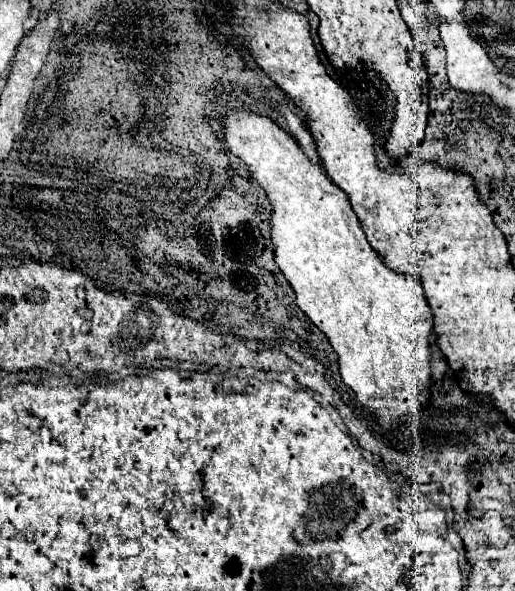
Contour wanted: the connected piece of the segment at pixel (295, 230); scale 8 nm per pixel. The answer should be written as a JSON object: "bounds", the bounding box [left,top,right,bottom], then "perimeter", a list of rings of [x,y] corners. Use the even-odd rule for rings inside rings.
{"bounds":[217,97,435,431],"perimeter":[[[235,97],[217,101],[217,105],[231,107],[231,115],[223,119],[227,149],[247,165],[251,177],[259,181],[275,209],[271,215],[275,261],[285,279],[291,283],[299,309],[327,335],[333,351],[337,353],[339,375],[343,383],[355,391],[357,401],[377,419],[379,427],[385,431],[399,429],[407,417],[419,417],[429,405],[431,397],[429,335],[433,331],[435,319],[421,283],[411,275],[401,275],[385,267],[383,259],[379,259],[375,249],[367,243],[367,237],[359,227],[359,219],[347,203],[347,195],[335,187],[321,167],[309,161],[289,133],[285,133],[269,117],[239,111],[237,107],[241,107],[241,101]]]}

